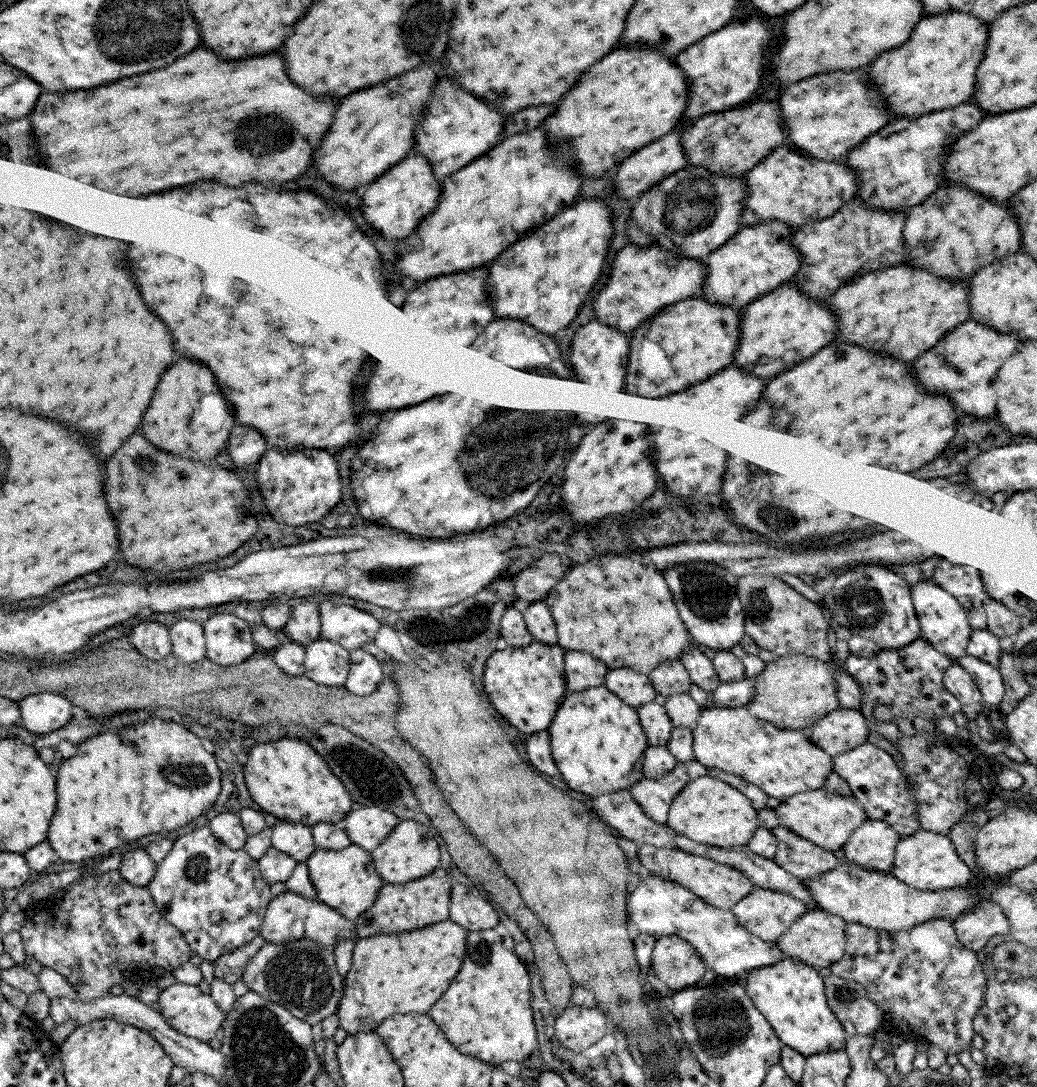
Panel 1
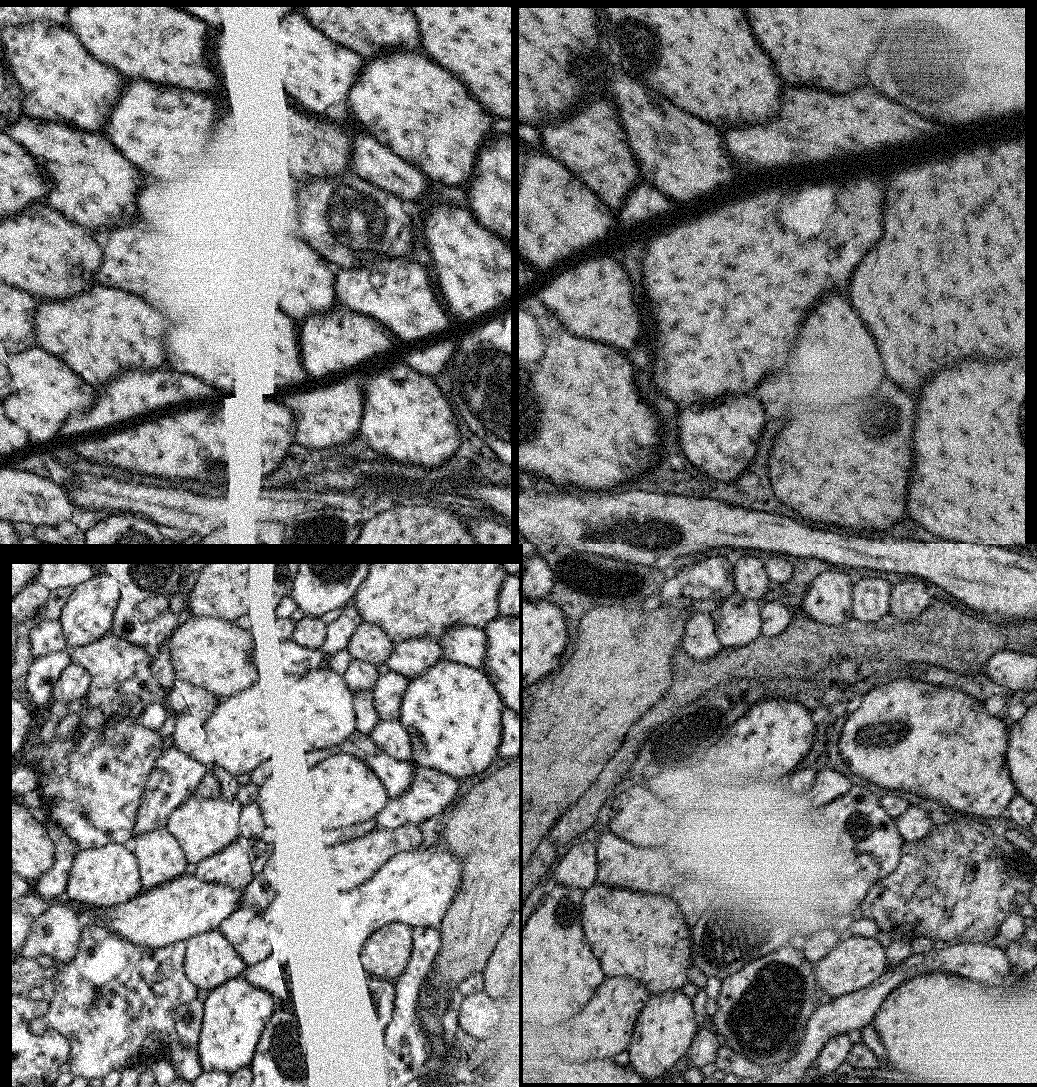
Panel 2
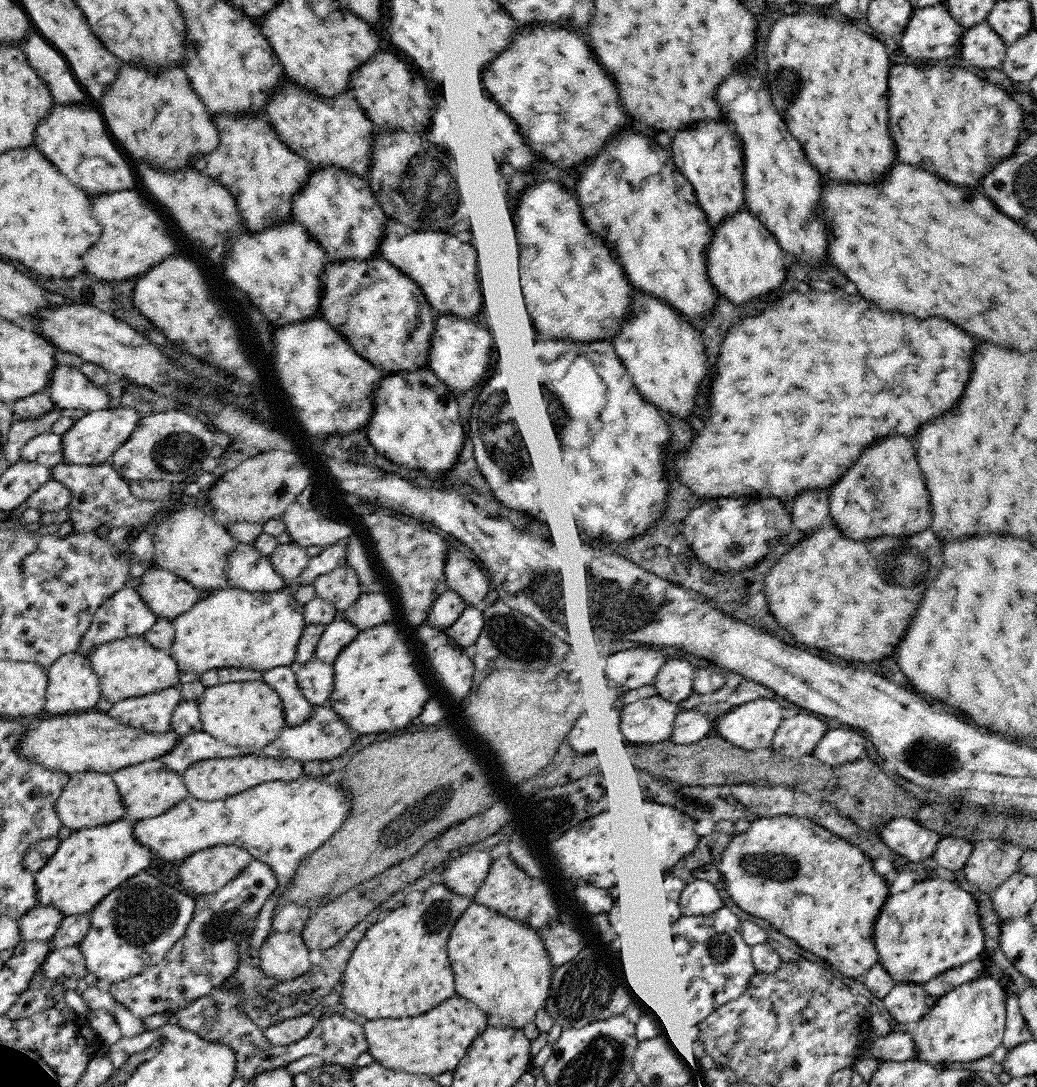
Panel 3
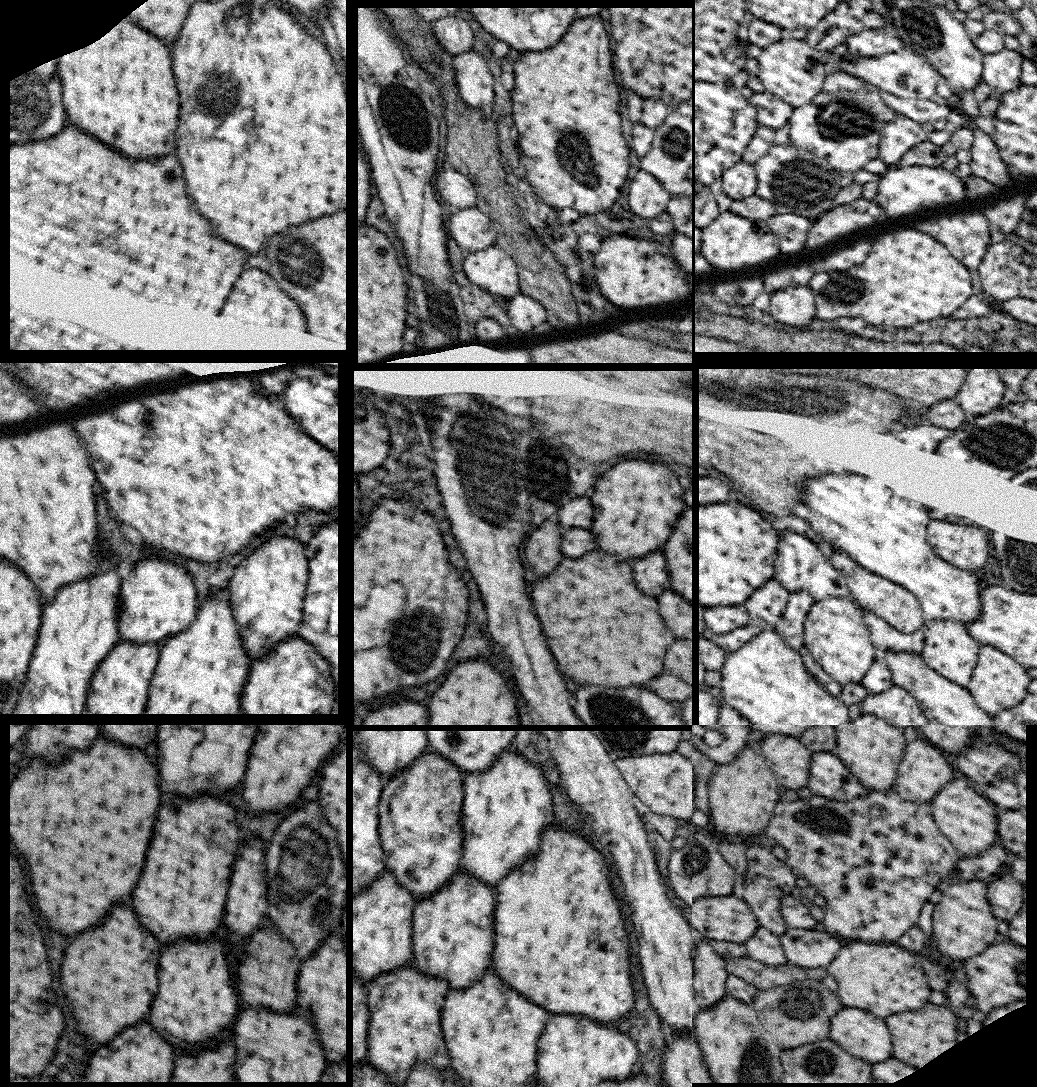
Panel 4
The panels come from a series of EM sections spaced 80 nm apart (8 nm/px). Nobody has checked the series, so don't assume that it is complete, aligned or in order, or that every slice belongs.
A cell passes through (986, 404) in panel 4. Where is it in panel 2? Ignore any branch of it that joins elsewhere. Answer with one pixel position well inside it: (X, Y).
(477, 1015)

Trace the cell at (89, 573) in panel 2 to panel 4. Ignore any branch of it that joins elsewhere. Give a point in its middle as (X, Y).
(709, 970)

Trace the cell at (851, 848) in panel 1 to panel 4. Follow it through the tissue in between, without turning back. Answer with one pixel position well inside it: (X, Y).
(921, 771)

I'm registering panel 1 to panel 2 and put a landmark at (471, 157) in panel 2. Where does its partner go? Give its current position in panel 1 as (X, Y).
(586, 140)

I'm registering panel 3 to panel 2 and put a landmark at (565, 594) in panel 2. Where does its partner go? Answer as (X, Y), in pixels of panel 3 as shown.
(484, 650)

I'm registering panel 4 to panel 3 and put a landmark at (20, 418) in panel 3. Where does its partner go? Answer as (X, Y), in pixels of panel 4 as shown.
(766, 987)

